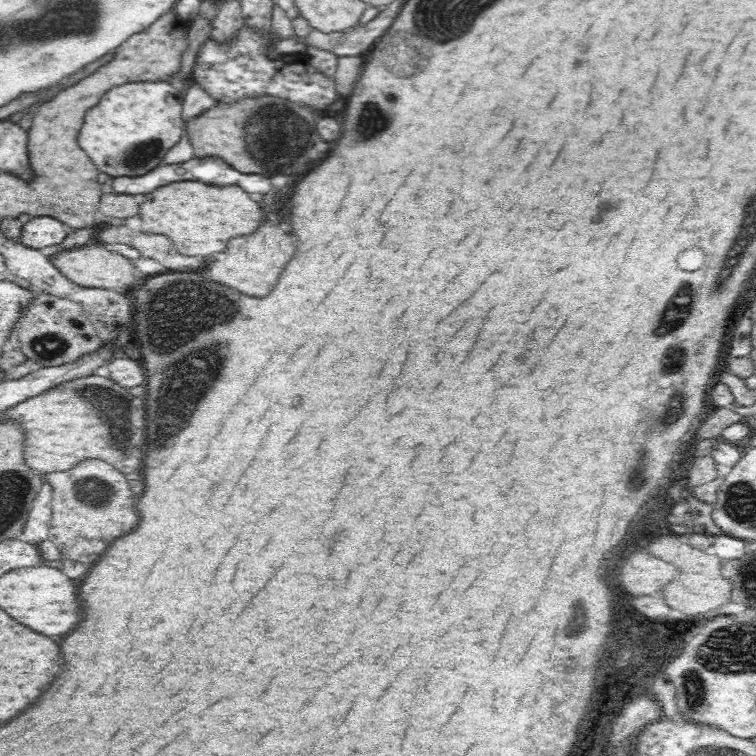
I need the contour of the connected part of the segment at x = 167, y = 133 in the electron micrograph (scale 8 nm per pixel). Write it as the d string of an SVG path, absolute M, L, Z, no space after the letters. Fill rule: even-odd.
M138 82L138 84L122 84L108 92L102 98L102 104L86 116L84 128L80 132L80 146L84 152L94 160L100 172L110 176L140 176L152 170L156 162L156 142L160 142L160 158L162 154L172 148L180 136L180 108L182 108L182 94L170 86L160 82ZM152 142L152 162L134 164L132 156L136 150L150 146Z

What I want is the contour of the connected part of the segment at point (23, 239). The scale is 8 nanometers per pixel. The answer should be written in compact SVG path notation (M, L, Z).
M37 216L22 225L19 241L28 248L43 250L65 239L62 222L49 216Z

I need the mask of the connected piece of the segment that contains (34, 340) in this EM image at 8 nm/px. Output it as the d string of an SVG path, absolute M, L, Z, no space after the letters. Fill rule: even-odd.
M44 292L37 293L28 301L14 332L18 332L20 350L26 358L40 363L42 367L60 366L103 344L96 325L85 315L82 305Z

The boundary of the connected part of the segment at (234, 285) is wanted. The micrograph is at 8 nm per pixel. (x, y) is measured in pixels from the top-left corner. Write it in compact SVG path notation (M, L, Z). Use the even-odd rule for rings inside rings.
M262 228L258 236L246 236L242 240L232 240L228 244L228 250L210 264L208 278L240 294L262 298L274 290L280 274L284 272L292 256L294 256L294 244L290 244L290 238L278 236L278 232L270 232L270 228Z

